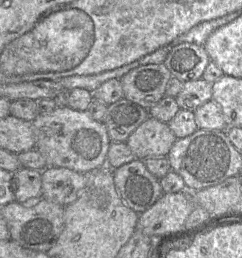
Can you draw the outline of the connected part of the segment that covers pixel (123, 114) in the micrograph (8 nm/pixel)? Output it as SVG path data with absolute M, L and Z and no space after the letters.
M123 97L108 104L103 123L111 142L125 142L148 117L148 109Z

